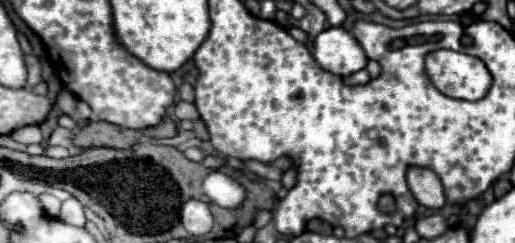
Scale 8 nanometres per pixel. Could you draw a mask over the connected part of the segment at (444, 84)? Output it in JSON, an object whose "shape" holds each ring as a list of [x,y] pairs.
{"shape":[[[449,49],[427,55],[427,75],[443,95],[453,99],[477,101],[491,87],[491,73],[481,59]]]}

